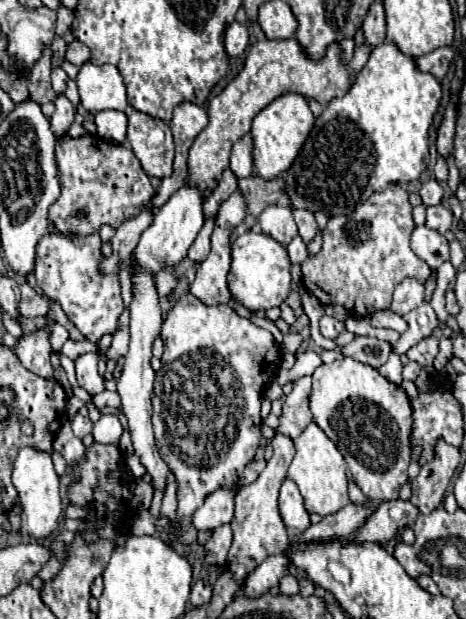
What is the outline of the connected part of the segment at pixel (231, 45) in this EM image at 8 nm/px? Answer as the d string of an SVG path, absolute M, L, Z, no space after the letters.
M234 22L226 30L226 52L230 56L240 56L246 46L248 46L248 30L246 30L246 26Z

